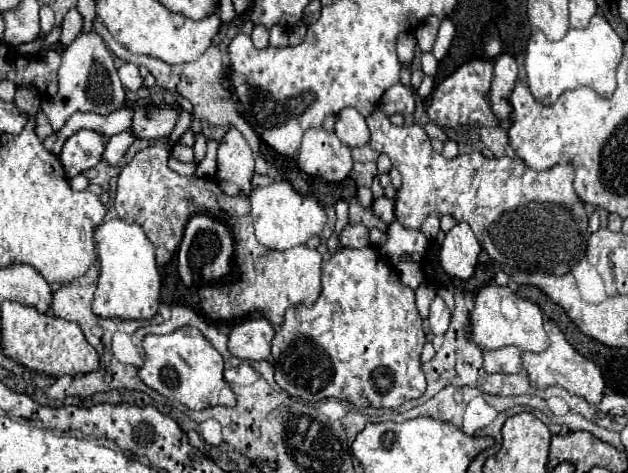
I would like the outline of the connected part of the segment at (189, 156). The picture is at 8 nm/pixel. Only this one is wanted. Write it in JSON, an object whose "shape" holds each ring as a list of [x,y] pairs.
{"shape":[[[176,143],[176,145],[174,145],[174,149],[172,149],[172,155],[174,155],[178,161],[194,163],[194,153],[192,153],[192,147],[186,147],[186,145]]]}

